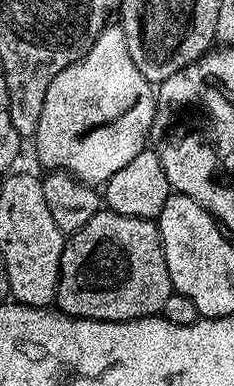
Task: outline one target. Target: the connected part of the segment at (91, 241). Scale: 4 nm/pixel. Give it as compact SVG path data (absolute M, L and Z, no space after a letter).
M101 208L77 233L66 239L55 302L62 313L74 318L92 318L106 322L128 322L138 318L162 315L165 300L173 293L169 280L169 264L165 264L165 248L161 244L158 225L150 218L121 216Z

